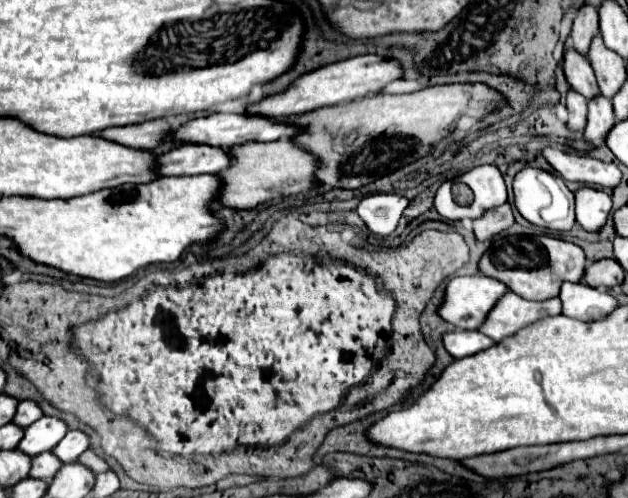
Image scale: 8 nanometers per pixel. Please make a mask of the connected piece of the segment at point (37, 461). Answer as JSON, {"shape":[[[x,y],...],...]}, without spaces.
{"shape":[[[43,451],[43,453],[33,457],[33,467],[31,467],[29,475],[37,477],[37,479],[43,479],[43,481],[51,481],[61,465],[63,465],[61,459],[57,459],[53,455],[53,451]]]}

